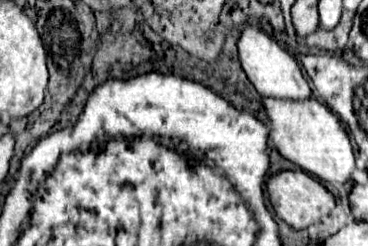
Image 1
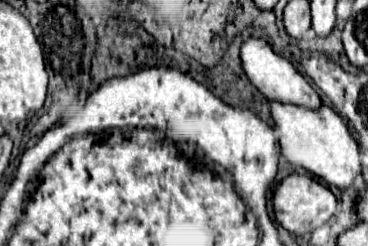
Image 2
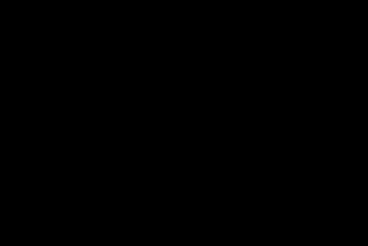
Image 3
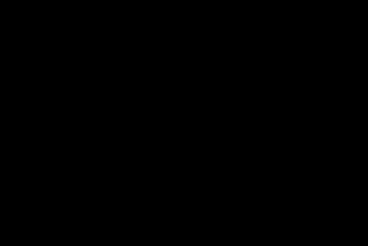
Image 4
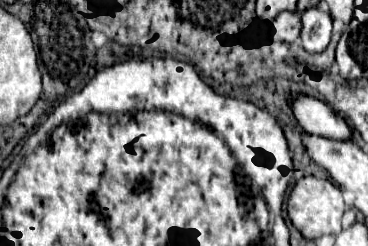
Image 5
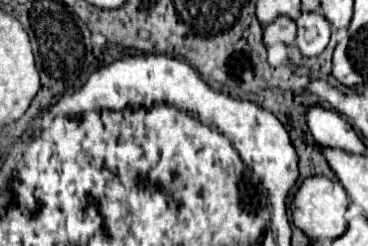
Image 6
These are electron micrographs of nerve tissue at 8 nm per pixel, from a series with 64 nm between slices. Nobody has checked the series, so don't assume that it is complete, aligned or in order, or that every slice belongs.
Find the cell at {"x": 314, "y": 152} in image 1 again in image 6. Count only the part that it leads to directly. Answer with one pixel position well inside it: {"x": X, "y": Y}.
{"x": 367, "y": 181}

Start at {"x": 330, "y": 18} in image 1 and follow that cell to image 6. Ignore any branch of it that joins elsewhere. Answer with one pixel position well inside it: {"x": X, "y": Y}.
{"x": 314, "y": 32}

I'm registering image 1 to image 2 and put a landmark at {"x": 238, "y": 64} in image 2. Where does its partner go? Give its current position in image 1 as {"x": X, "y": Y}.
{"x": 243, "y": 67}

